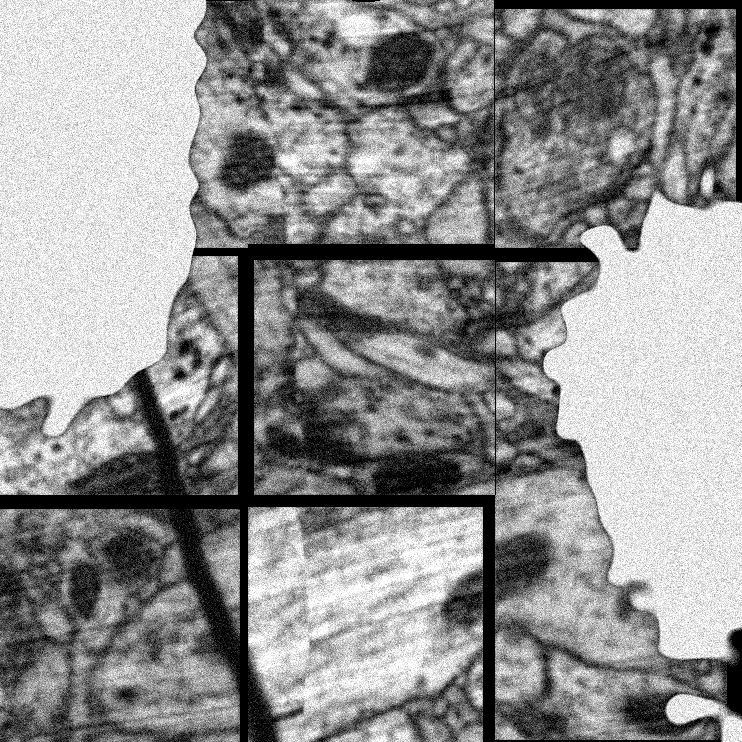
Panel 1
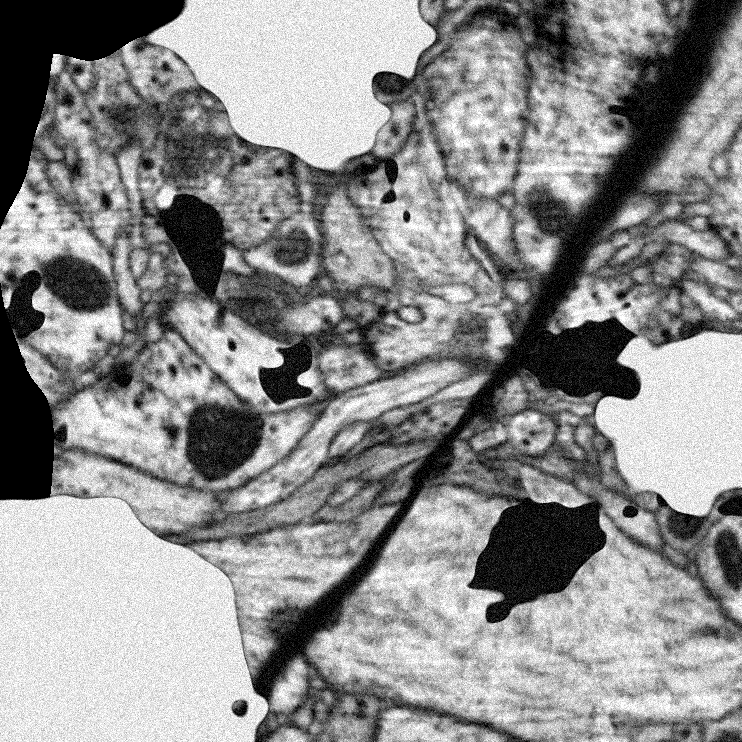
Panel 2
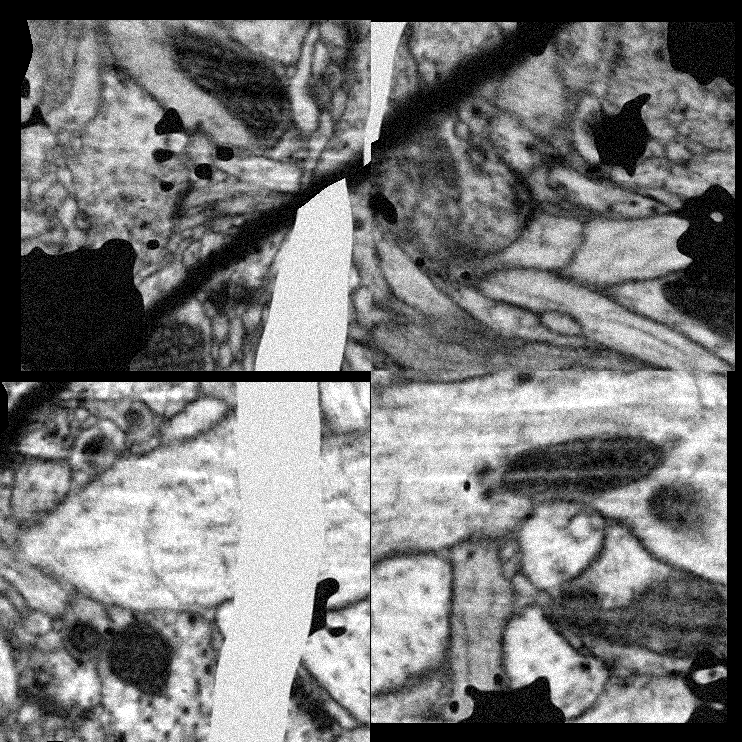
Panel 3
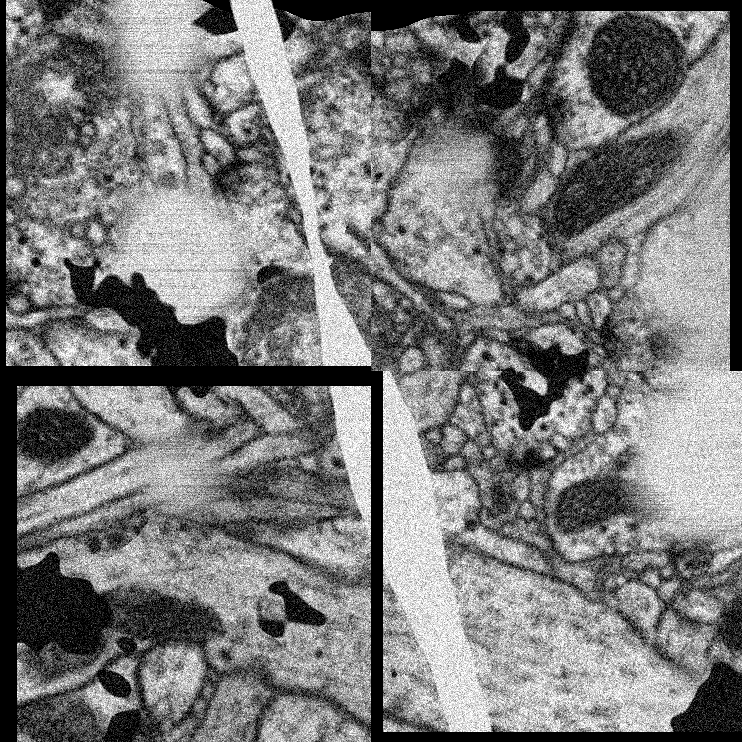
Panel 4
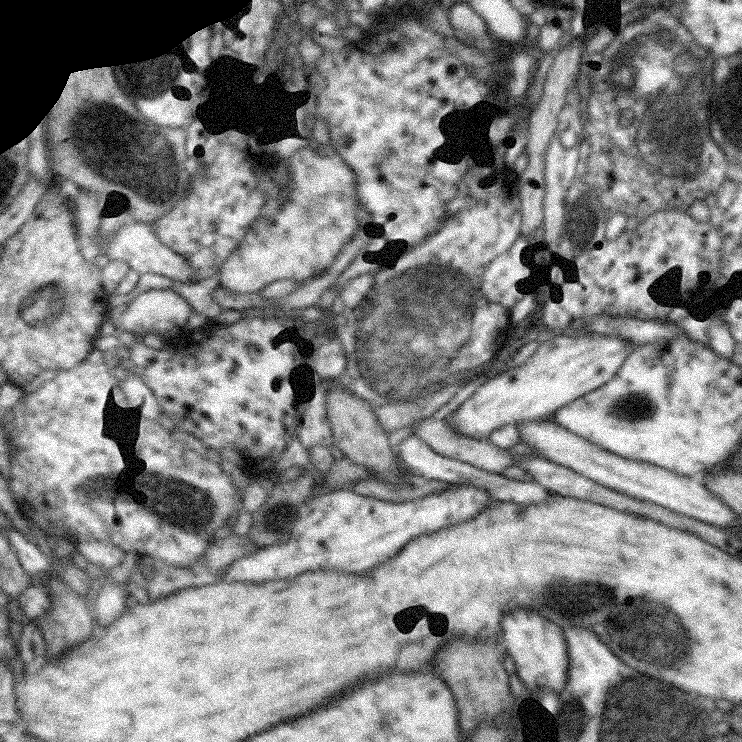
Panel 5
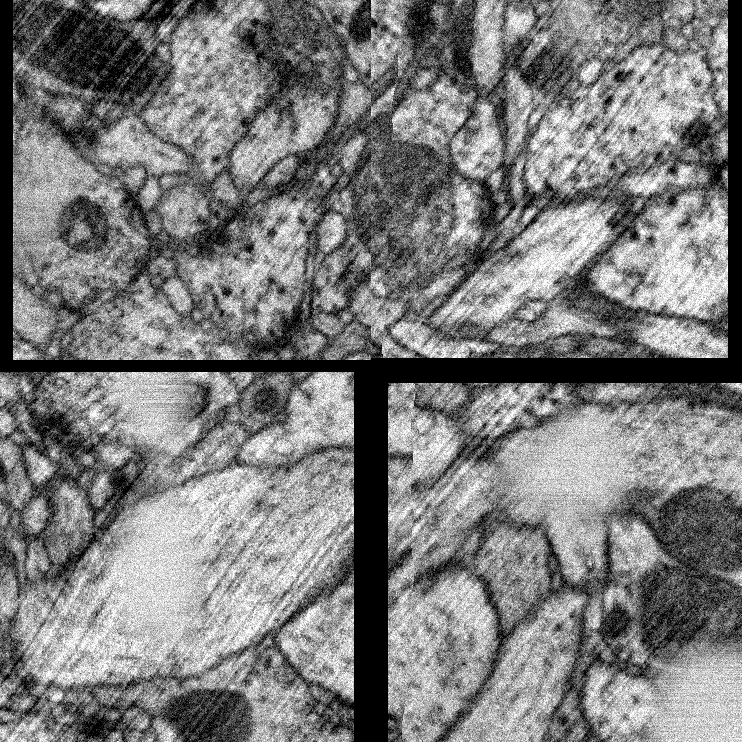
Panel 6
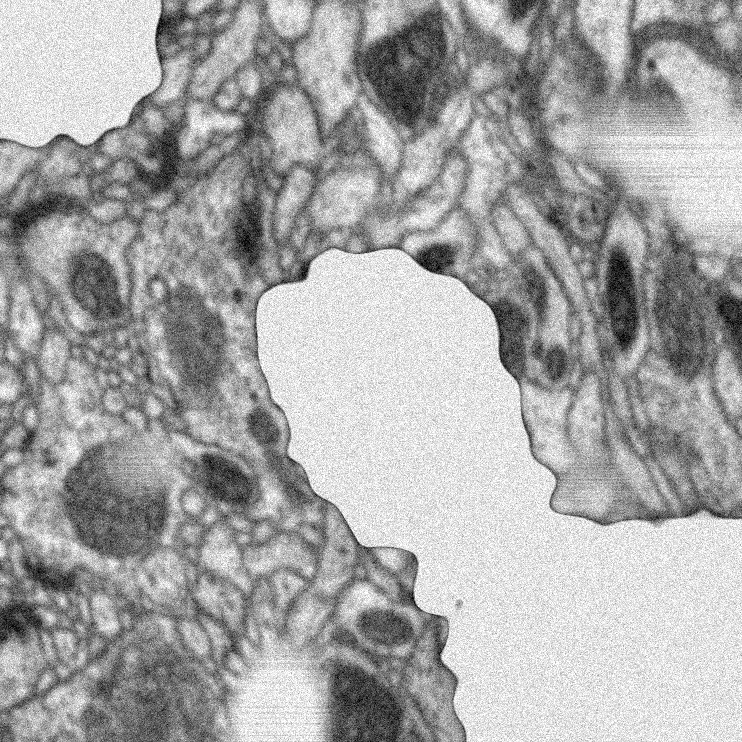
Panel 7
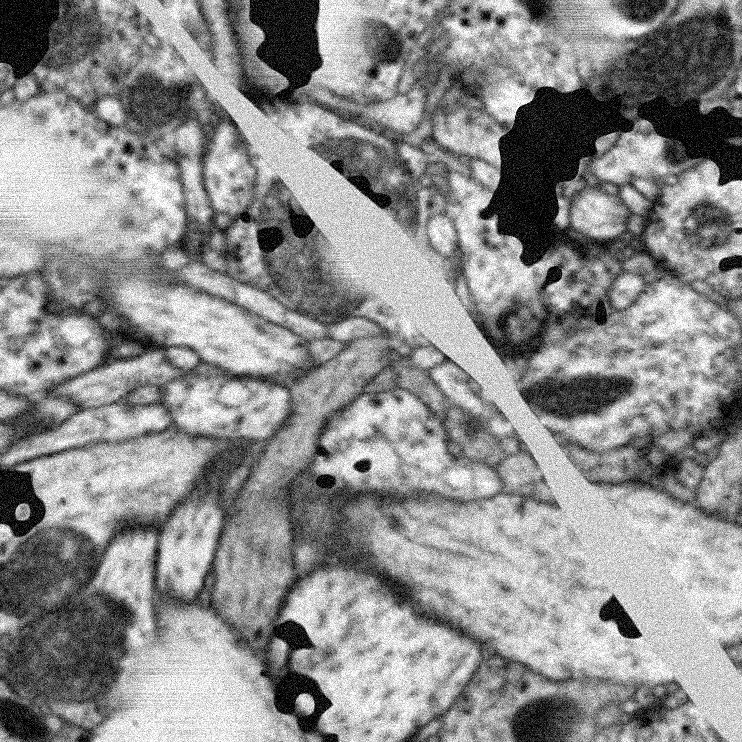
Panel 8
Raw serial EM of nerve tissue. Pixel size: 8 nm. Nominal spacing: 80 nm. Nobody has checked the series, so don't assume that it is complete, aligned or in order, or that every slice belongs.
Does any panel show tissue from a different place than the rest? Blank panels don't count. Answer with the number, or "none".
7

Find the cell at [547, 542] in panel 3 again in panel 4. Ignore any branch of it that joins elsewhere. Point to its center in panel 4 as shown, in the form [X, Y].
[172, 676]

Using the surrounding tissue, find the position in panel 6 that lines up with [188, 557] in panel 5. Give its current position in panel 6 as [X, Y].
[189, 447]

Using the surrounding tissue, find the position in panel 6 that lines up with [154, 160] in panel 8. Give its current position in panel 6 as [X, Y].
[550, 116]

